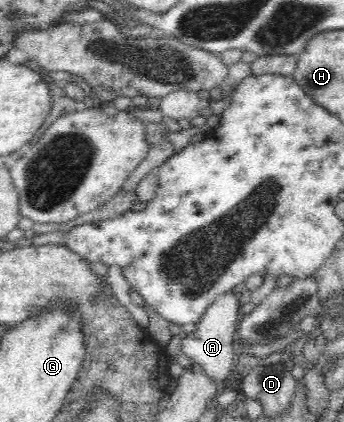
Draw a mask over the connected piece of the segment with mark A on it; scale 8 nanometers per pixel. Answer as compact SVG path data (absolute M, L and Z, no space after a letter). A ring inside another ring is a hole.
M228 292L215 299L205 310L201 319L197 322L198 326L192 333L190 332L185 338L176 339L177 348L191 358L194 363L201 366L201 370L213 380L221 390L223 381L229 377L234 370L233 363L235 359L235 329L242 315L239 305L237 304L238 295Z

